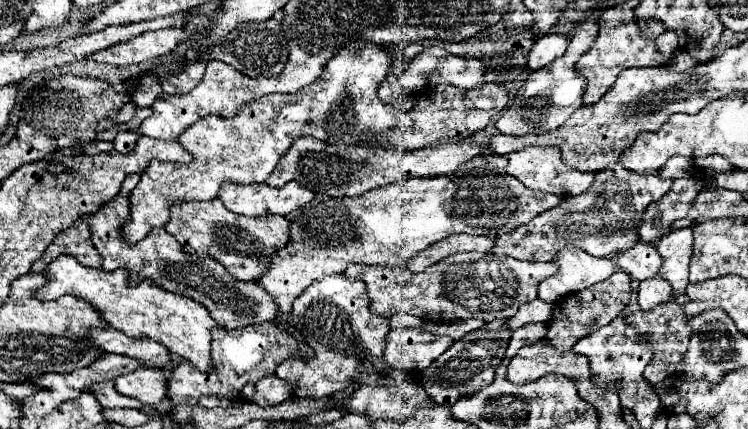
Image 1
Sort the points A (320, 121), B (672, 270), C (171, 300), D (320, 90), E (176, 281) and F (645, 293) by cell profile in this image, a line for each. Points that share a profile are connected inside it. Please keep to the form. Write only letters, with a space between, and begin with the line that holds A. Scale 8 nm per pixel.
A D
B
C
E
F

